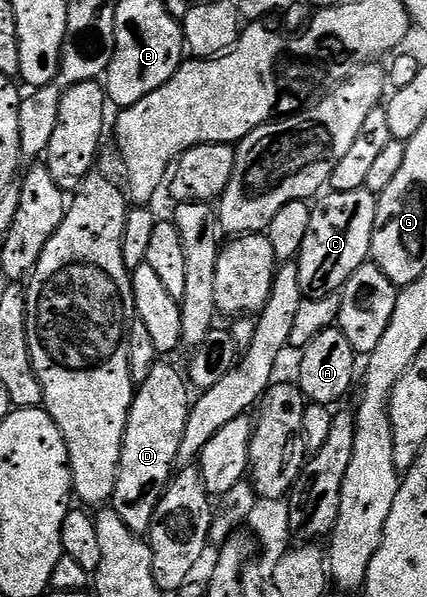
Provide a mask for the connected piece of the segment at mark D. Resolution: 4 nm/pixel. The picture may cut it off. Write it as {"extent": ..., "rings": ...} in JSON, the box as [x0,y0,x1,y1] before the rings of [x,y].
{"extent":[110,361,190,536],"rings":[[[157,361],[150,369],[150,377],[138,384],[132,396],[110,507],[136,535],[143,536],[152,528],[160,498],[174,478],[178,449],[182,445],[182,435],[186,433],[190,410],[188,391],[190,387],[181,368],[179,371],[168,361]]]}

